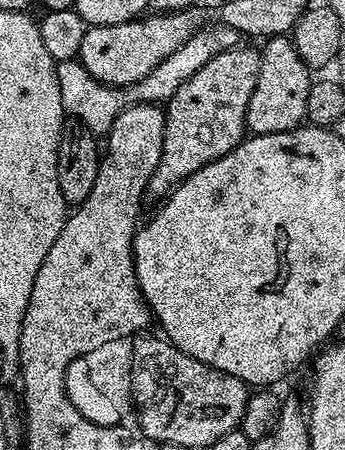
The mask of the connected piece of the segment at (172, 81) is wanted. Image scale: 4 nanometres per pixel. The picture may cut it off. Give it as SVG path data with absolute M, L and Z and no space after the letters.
M206 26L194 33L189 41L183 42L173 54L155 66L145 78L129 87L109 87L103 81L96 80L78 59L56 61L59 98L63 98L66 117L83 122L87 130L91 130L94 136L101 138L112 130L115 118L130 104L160 105L162 102L167 102L175 94L177 87L187 82L191 74L195 74L195 70L207 66L211 58L228 52L230 48L238 47L238 32L224 26L216 27Z

